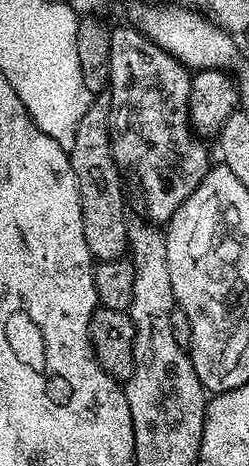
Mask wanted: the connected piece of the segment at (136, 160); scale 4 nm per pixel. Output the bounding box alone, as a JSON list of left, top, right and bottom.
[108,27,210,226]

